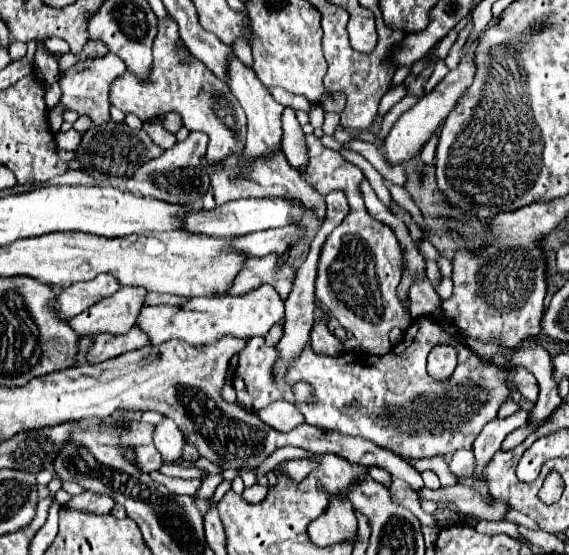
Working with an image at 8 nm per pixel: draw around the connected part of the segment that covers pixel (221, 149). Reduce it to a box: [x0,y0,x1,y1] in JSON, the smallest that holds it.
[111,18,247,164]

